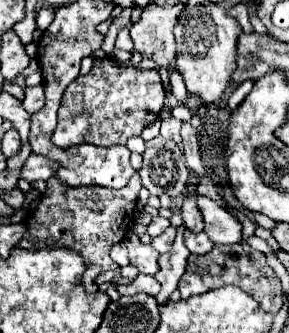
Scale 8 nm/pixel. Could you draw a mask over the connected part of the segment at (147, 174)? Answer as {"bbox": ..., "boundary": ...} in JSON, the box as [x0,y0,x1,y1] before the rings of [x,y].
{"bbox":[139,136,189,198],"boundary":[[[157,136],[147,142],[143,154],[143,168],[139,170],[143,186],[153,194],[167,194],[177,198],[185,192],[189,180],[189,168],[183,162],[183,152],[173,140]]]}

